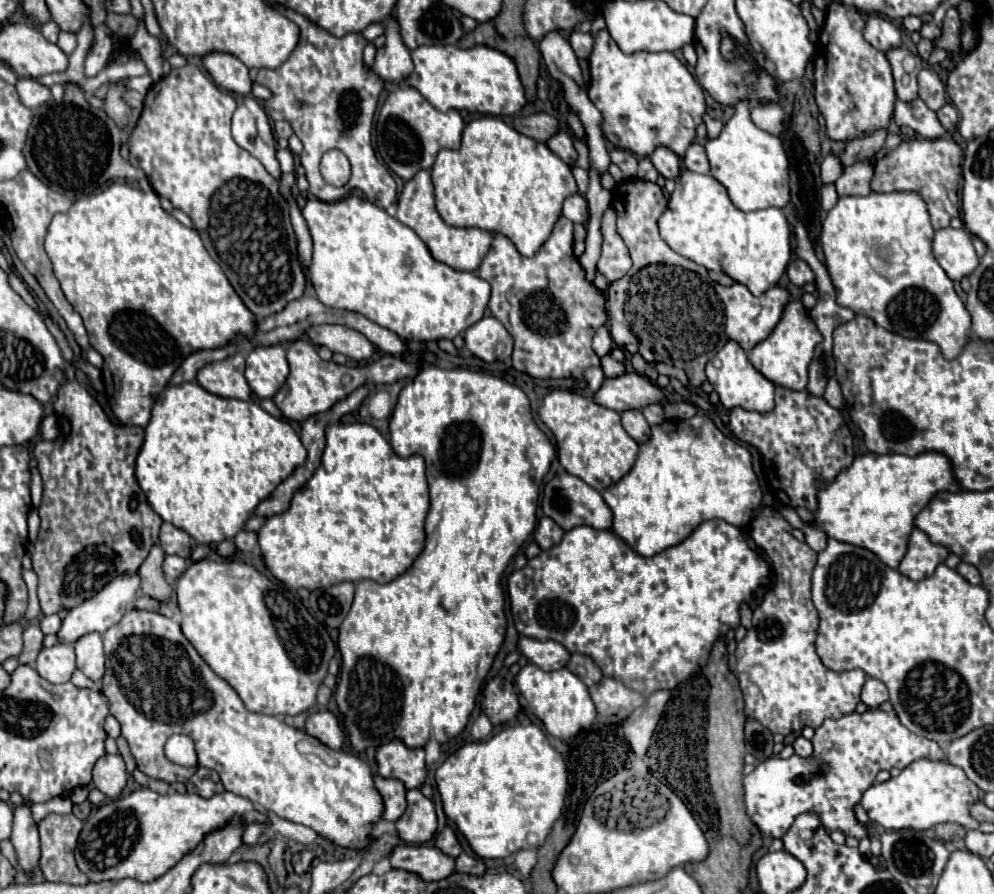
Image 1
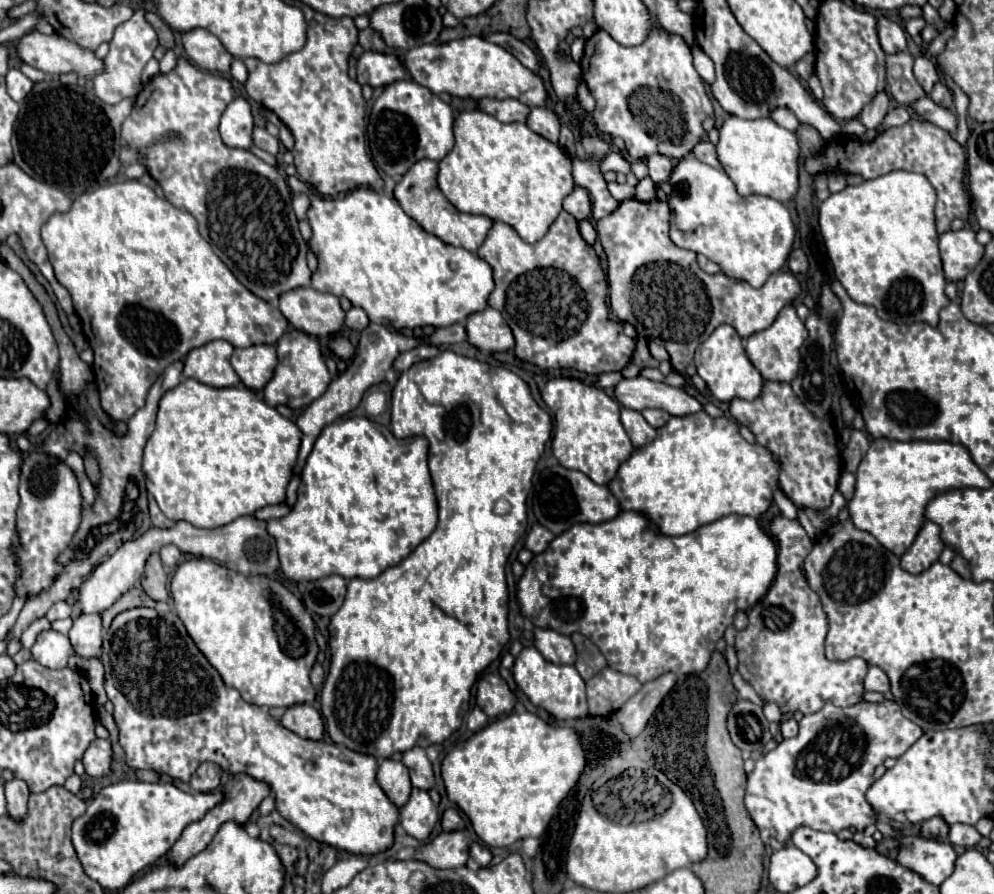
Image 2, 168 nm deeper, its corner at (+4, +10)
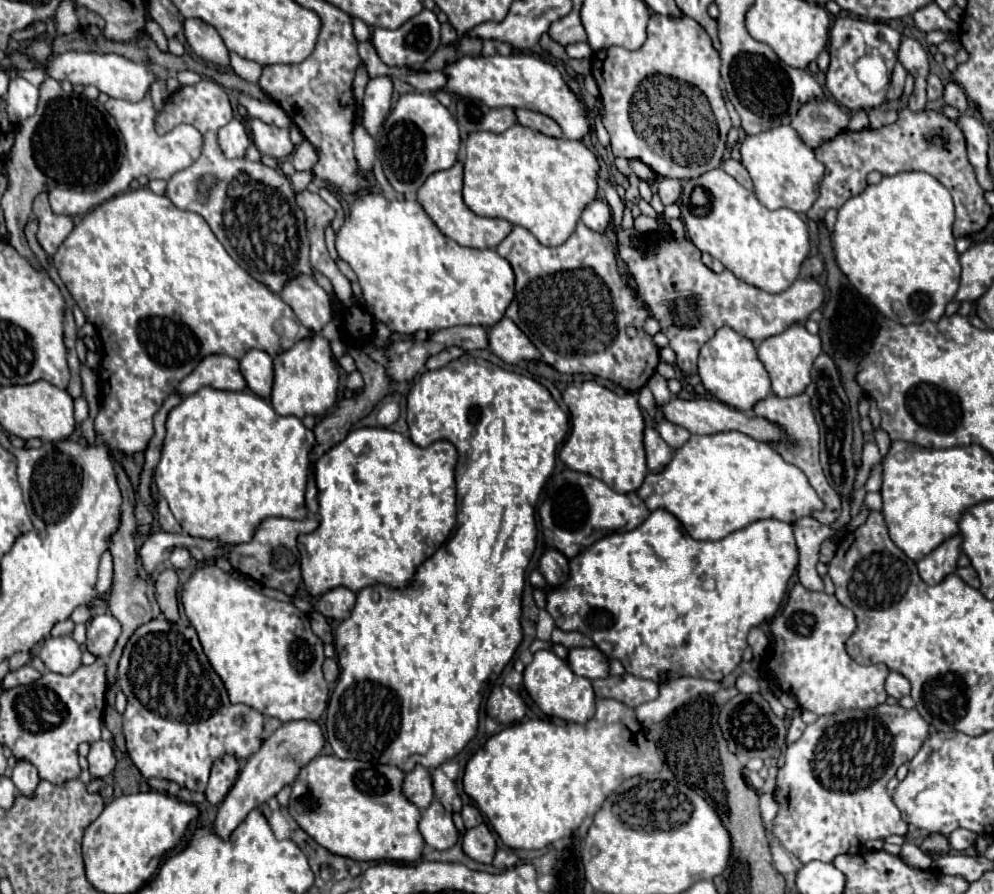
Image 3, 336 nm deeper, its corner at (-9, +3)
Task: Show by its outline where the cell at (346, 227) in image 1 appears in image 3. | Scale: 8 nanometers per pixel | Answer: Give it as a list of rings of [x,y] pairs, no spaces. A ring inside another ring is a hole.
[[[381,193],[359,195],[353,201],[353,205],[351,205],[351,215],[345,219],[343,227],[337,233],[337,251],[339,251],[339,257],[343,261],[347,261],[351,265],[351,269],[357,273],[359,285],[363,289],[363,297],[365,297],[367,309],[375,315],[377,321],[387,323],[387,327],[391,331],[397,331],[397,333],[413,335],[419,329],[423,329],[423,331],[437,331],[437,329],[447,329],[447,327],[455,327],[455,325],[491,327],[491,325],[495,325],[505,315],[505,309],[509,307],[509,303],[513,301],[513,295],[515,295],[515,275],[513,275],[513,269],[511,269],[507,259],[503,259],[495,249],[471,249],[471,247],[463,247],[463,245],[455,243],[453,239],[445,237],[439,231],[439,227],[433,223],[433,219],[425,213],[425,209],[421,207],[419,201],[397,201],[397,199],[389,201]]]

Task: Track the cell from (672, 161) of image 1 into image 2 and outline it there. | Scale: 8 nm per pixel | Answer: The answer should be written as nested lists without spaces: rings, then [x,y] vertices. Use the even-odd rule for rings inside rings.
[[[652,154],[652,156],[648,156],[646,164],[650,168],[650,178],[656,184],[660,184],[662,180],[668,180],[668,176],[672,172],[672,160],[668,156],[664,156],[664,154]]]

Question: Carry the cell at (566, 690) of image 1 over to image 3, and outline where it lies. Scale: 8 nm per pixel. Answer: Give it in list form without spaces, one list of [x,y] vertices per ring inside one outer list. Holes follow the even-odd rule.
[[[537,651],[533,655],[533,661],[523,671],[523,683],[539,709],[551,717],[559,717],[571,723],[587,723],[595,713],[595,693],[591,681],[575,675],[569,663],[559,659],[553,651]]]

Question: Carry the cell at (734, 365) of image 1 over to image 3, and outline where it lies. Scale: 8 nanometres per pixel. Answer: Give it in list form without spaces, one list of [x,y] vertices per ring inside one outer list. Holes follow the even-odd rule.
[[[725,327],[719,329],[703,347],[699,353],[699,369],[697,369],[703,387],[717,397],[725,405],[733,405],[735,409],[751,413],[755,403],[765,399],[771,391],[769,375],[763,367],[763,363],[757,357],[757,349],[753,341],[747,337],[741,337],[733,329]]]

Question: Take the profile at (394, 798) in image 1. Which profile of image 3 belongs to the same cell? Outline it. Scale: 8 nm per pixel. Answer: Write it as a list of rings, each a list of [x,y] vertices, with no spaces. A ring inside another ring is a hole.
[[[417,765],[411,773],[407,773],[403,783],[403,793],[409,801],[413,801],[421,811],[427,809],[433,801],[433,783],[429,769]]]

